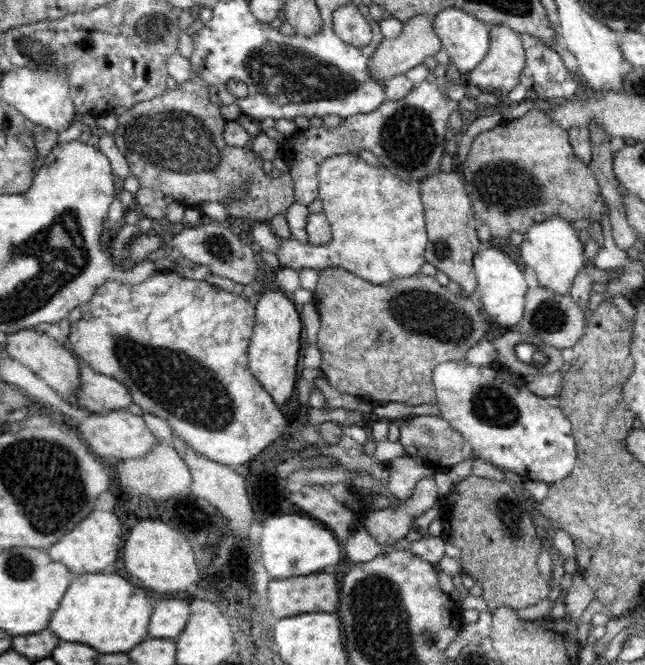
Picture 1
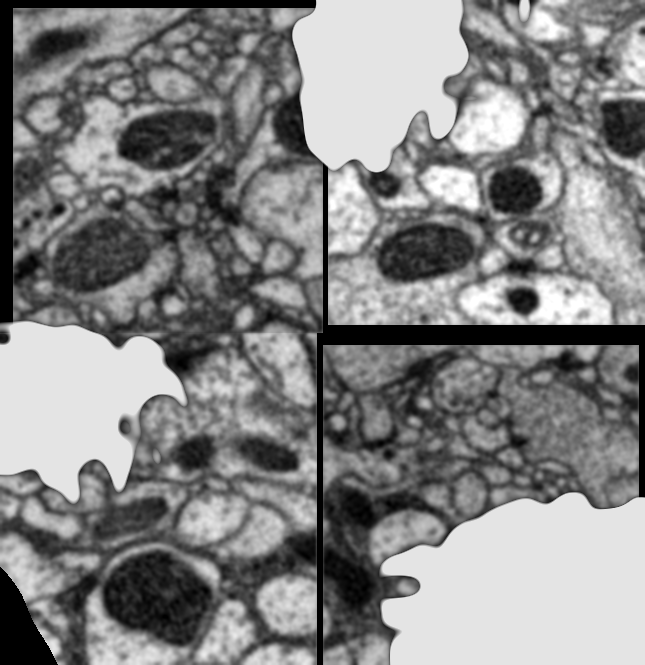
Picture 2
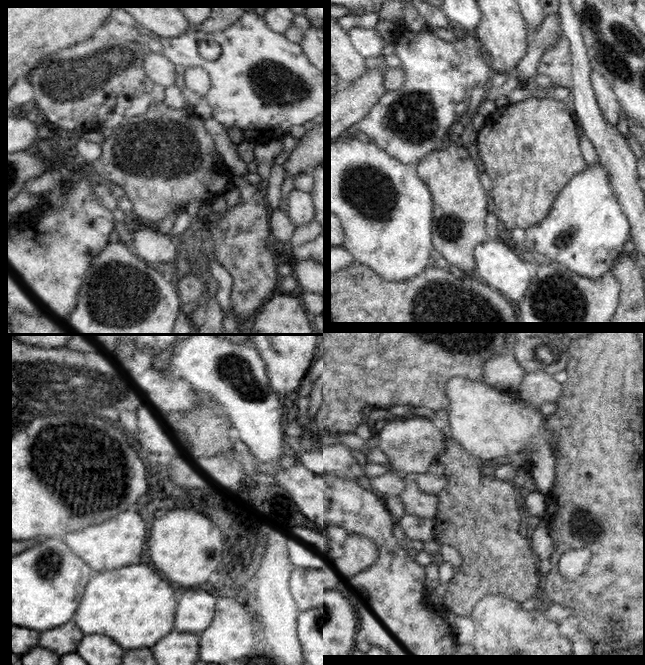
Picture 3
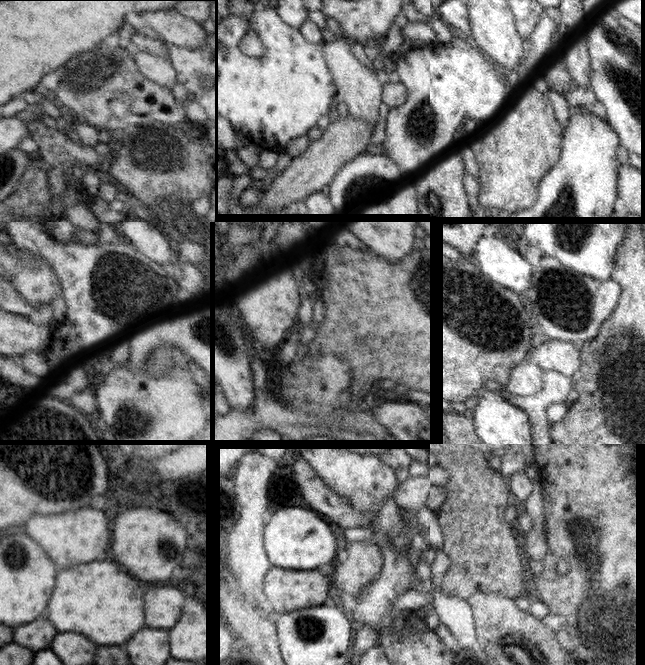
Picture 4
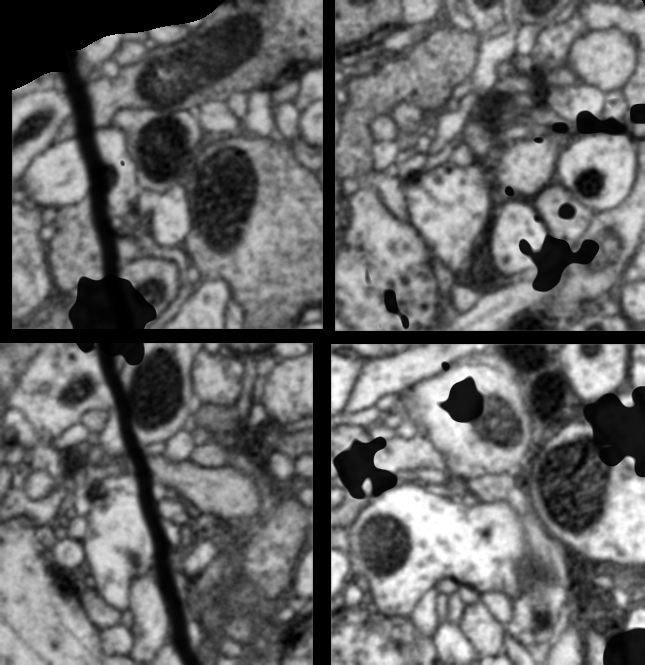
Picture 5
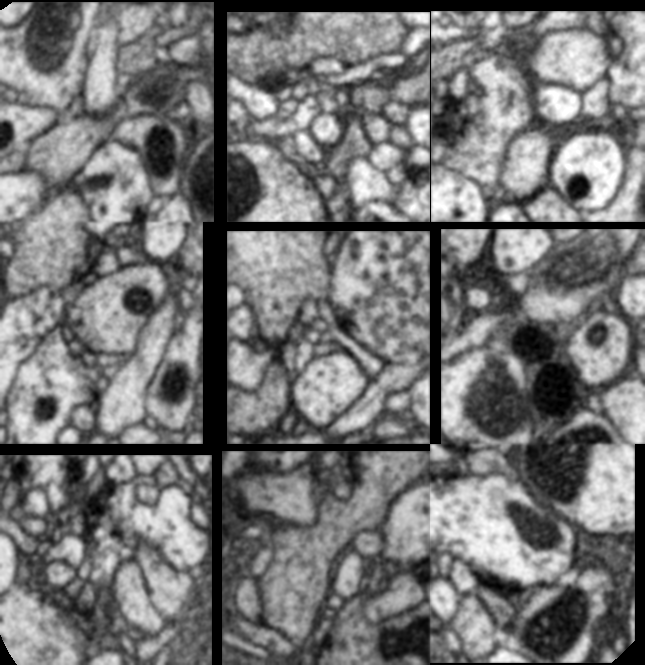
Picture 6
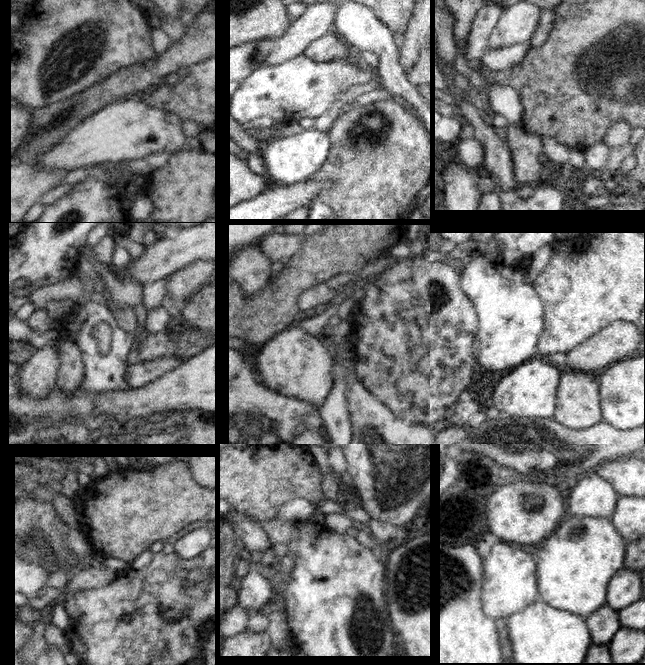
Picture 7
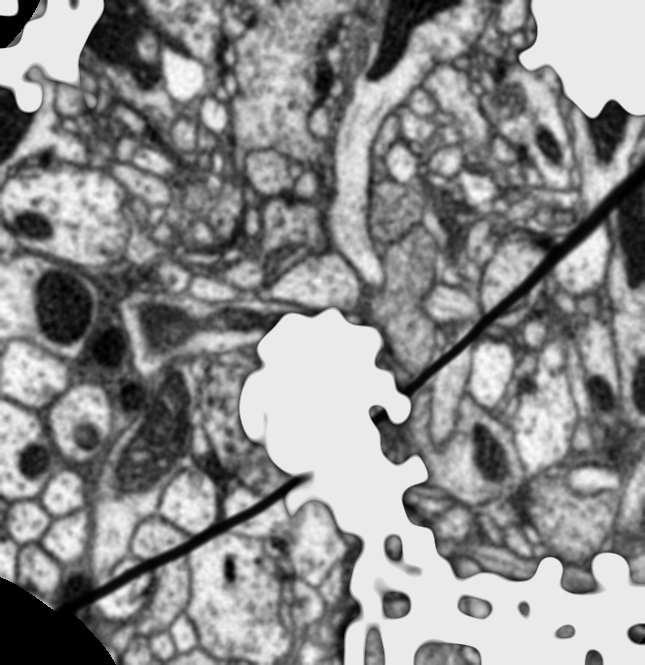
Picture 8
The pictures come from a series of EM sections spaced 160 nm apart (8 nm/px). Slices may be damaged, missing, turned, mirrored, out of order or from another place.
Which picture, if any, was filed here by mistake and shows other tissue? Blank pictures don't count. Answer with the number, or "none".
none

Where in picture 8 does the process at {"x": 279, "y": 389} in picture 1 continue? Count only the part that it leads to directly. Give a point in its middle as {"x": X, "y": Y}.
{"x": 326, "y": 282}

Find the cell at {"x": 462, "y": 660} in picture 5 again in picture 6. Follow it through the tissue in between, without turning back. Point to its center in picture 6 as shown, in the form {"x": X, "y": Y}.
{"x": 442, "y": 596}

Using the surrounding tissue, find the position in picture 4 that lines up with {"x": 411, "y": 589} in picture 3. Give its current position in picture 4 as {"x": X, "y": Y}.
{"x": 419, "y": 589}

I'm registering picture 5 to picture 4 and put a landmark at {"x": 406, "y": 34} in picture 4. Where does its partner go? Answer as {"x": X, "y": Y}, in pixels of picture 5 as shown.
{"x": 33, "y": 441}

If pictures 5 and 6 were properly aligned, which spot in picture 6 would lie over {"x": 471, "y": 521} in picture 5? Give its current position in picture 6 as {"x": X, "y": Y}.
{"x": 464, "y": 501}

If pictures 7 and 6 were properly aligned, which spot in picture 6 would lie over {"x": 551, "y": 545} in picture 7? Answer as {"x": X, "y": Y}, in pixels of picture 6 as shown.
{"x": 639, "y": 355}

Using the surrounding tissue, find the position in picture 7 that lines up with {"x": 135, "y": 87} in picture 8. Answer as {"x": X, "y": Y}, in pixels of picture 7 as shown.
{"x": 207, "y": 631}

